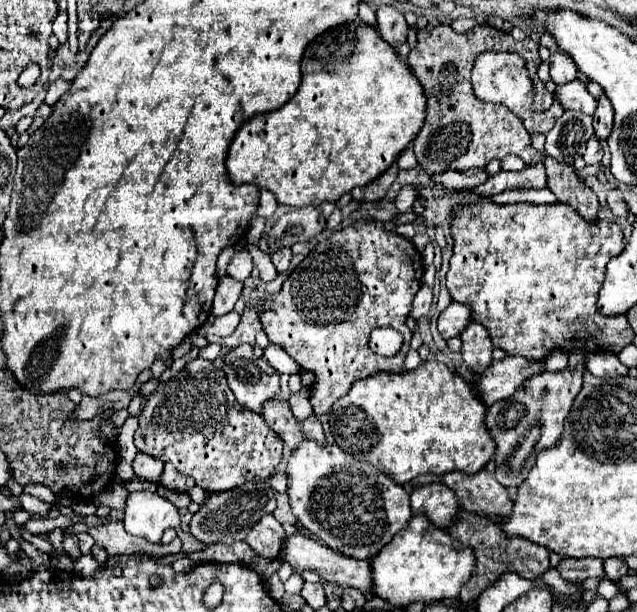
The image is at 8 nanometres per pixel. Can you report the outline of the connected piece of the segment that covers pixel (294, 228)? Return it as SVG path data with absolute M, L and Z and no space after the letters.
M308 206L300 210L290 210L268 232L268 246L272 246L270 252L284 246L294 246L296 242L306 242L318 236L324 228L326 218L320 214L318 208Z

